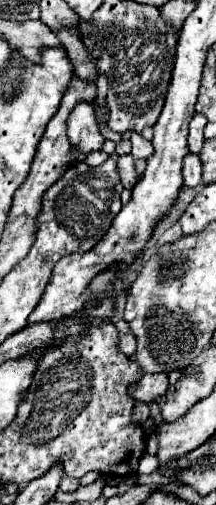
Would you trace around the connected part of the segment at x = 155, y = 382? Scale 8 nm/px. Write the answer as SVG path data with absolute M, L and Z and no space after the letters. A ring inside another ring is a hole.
M144 374L134 386L130 386L130 396L138 402L154 402L156 398L164 396L168 390L168 376L166 374Z

